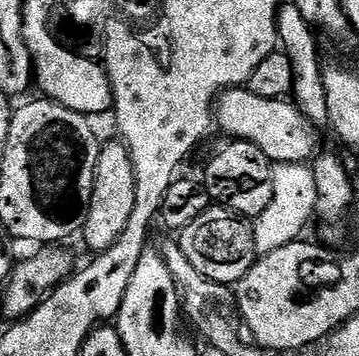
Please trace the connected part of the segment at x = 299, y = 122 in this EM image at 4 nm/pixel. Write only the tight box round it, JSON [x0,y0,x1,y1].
[216,87,319,163]

